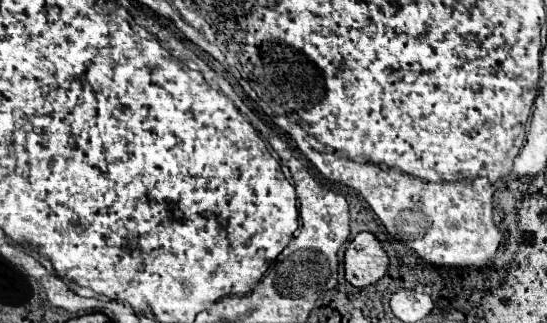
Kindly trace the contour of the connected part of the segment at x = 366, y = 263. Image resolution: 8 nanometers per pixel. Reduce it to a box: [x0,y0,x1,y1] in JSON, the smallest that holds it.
[345,233,389,287]

